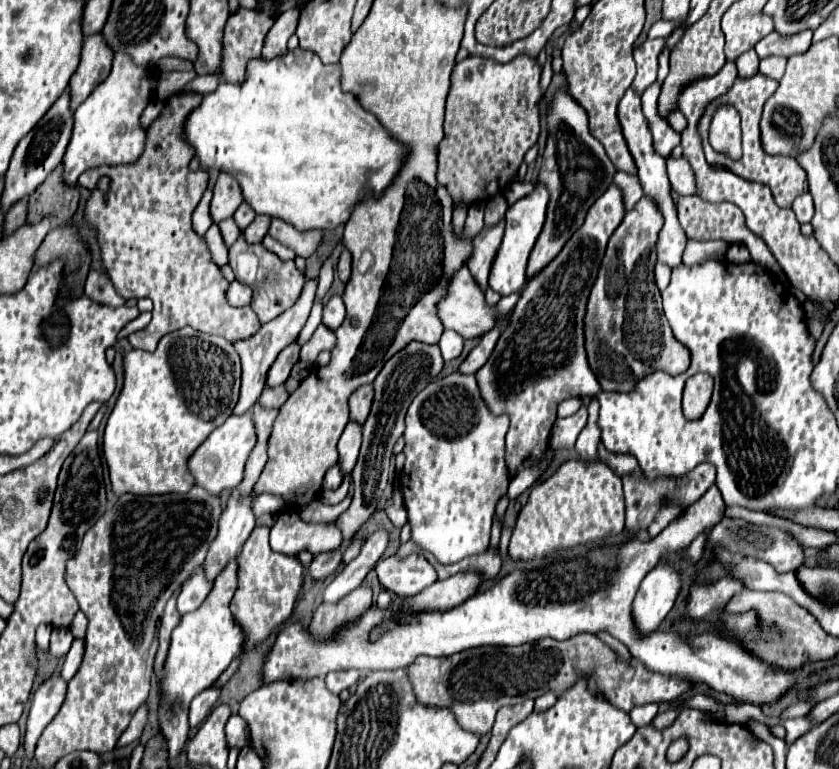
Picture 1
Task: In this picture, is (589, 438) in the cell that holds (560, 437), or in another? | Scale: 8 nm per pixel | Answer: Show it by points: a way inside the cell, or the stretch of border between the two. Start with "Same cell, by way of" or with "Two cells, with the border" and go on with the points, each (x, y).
Two cells, with the border (575, 446), (577, 438), (581, 433), (581, 430), (583, 430), (585, 424), (587, 423), (588, 407), (590, 402), (594, 398)

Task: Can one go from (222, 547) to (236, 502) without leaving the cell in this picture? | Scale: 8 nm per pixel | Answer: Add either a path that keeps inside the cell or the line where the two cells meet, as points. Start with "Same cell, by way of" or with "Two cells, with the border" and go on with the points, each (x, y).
Same cell, by way of (227, 524)

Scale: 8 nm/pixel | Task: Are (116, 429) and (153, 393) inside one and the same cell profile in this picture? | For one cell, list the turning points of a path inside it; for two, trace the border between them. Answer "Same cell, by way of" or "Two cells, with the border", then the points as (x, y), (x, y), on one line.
Same cell, by way of (114, 426), (130, 422)

